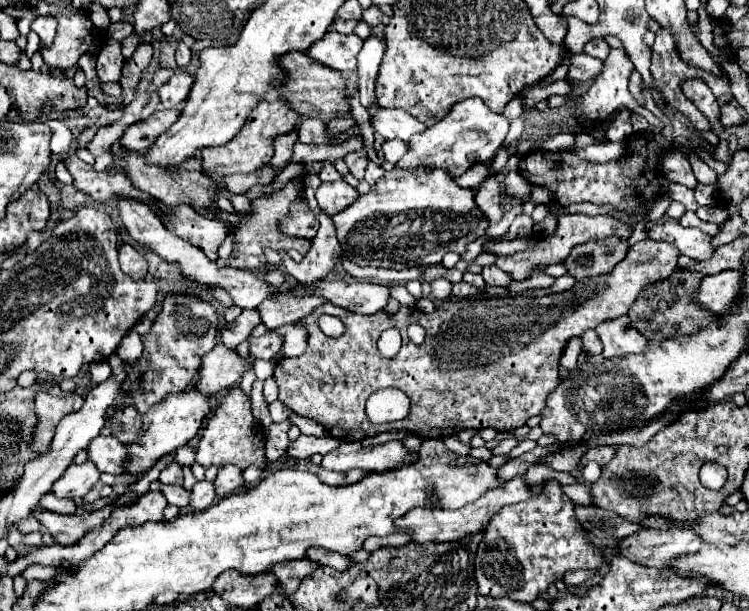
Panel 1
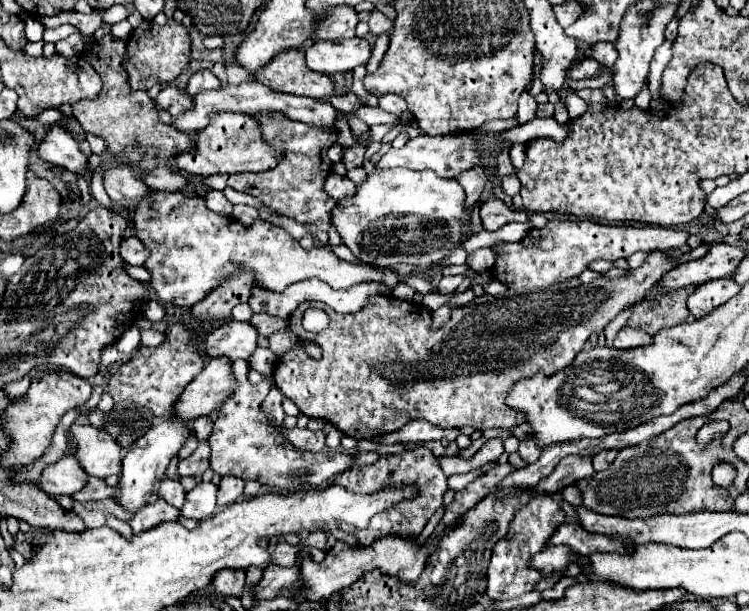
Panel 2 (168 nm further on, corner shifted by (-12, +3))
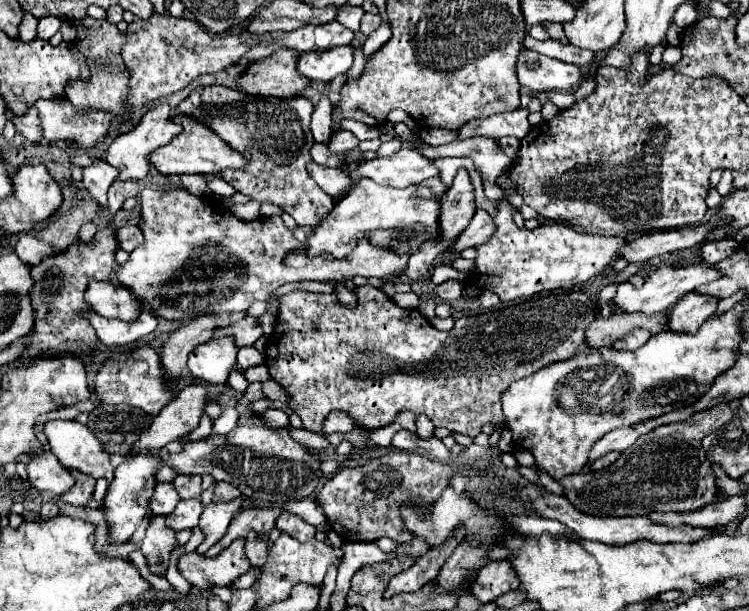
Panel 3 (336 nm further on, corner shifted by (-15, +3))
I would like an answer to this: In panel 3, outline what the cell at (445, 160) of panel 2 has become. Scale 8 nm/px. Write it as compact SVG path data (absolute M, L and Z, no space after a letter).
M402 147L398 153L390 157L378 157L372 161L362 163L358 169L350 173L352 183L368 177L374 179L378 185L386 187L408 187L422 183L424 179L438 175L434 161L424 157L414 147Z

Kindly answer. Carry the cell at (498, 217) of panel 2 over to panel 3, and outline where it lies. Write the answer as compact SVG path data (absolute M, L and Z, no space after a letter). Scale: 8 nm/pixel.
M478 209L474 219L470 221L470 225L460 233L458 243L454 245L454 251L460 253L466 247L478 247L486 239L490 239L494 235L494 231L496 231L496 225L494 225L494 219L490 217L490 213L484 209Z

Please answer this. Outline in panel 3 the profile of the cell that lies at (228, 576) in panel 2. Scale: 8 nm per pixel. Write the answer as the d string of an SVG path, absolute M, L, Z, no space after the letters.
M234 539L230 547L226 547L216 557L198 553L182 555L178 569L182 577L200 591L210 593L210 587L232 587L232 583L250 569L248 557L244 553L244 539Z

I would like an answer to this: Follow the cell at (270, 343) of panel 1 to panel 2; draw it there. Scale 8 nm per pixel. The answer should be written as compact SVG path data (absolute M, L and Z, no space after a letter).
M255 349L253 355L249 357L249 367L255 369L261 375L271 375L273 367L275 367L275 353L271 349Z

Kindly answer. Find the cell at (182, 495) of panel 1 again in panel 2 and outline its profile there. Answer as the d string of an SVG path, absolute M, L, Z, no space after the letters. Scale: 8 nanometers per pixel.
M165 479L165 481L161 481L157 495L159 495L161 499L165 499L169 505L177 507L177 509L181 509L181 505L183 505L183 501L185 501L185 489L183 489L183 487L179 485L179 481L175 481L175 479Z

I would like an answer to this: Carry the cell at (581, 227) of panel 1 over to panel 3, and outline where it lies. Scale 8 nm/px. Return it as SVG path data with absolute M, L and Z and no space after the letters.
M508 187L504 197L496 201L496 233L490 241L476 247L474 283L478 293L482 289L490 289L500 297L501 302L513 304L540 291L580 285L610 267L628 245L622 237L580 233L574 227L556 221L548 221L536 229L518 229L514 223L514 214L518 209L508 200L514 193L515 189Z

